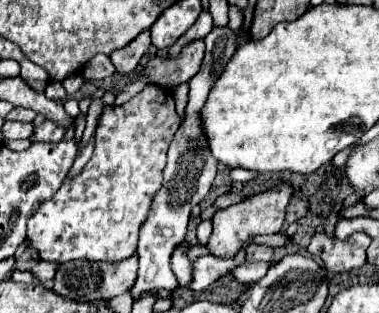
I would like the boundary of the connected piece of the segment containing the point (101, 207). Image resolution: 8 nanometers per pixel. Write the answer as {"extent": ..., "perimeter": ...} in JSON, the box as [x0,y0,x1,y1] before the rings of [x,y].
{"extent":[27,85,179,263],"perimeter":[[[145,85],[145,89],[141,93],[137,93],[129,103],[125,105],[107,105],[101,113],[97,131],[95,131],[95,149],[93,149],[93,157],[89,159],[89,163],[83,167],[83,171],[73,177],[73,179],[65,179],[65,183],[61,185],[61,189],[45,203],[41,203],[41,207],[33,213],[33,217],[27,223],[27,237],[33,243],[33,247],[39,251],[41,259],[45,261],[57,261],[57,263],[67,263],[71,259],[89,259],[89,261],[117,261],[117,259],[127,259],[129,255],[135,253],[137,249],[137,237],[139,237],[139,227],[145,221],[145,215],[149,211],[151,205],[151,197],[161,189],[161,179],[163,179],[163,167],[165,167],[165,159],[167,159],[167,147],[173,141],[175,131],[179,129],[179,117],[175,113],[175,101],[173,101],[173,93],[169,89],[163,87],[155,87],[155,85]]]}

